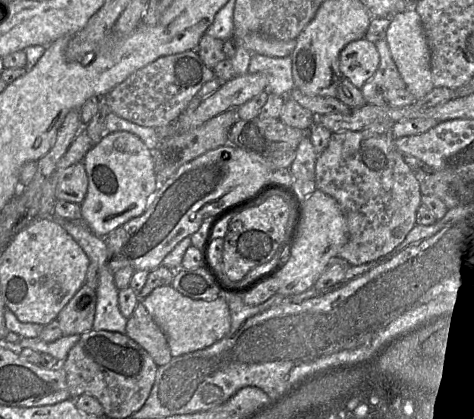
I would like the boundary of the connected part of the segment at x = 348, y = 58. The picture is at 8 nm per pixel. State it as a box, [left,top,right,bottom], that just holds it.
[339,39,380,89]

